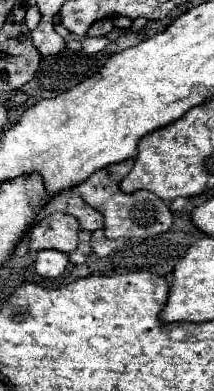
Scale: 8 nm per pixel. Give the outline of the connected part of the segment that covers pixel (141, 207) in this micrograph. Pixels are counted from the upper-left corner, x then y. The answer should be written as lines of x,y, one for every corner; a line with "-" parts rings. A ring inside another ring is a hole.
134,158
124,160
124,162
116,162
110,164
98,172
94,172
86,182
82,182
78,186
78,194
98,212
104,214
104,228
106,228
106,236
108,238
148,238
148,236
156,236
162,232
168,232
168,228
172,226
172,214
168,210
168,206
152,192
148,190
138,190
132,194
124,194
120,190
120,182
122,176
126,176
130,172
130,168
134,166

